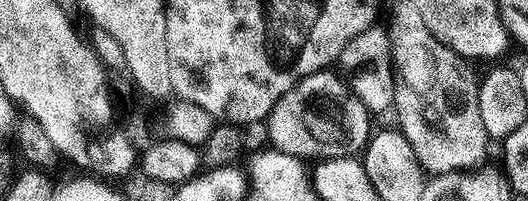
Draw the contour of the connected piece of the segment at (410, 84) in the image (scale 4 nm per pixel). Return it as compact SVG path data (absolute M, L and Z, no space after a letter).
M430 38L423 40L399 40L391 42L391 65L395 71L395 103L393 113L399 119L398 131L413 146L417 162L421 162L424 173L431 176L447 175L450 172L468 172L478 169L487 156L489 138L481 123L481 109L477 106L479 80L477 72L463 56L459 56L449 46Z

